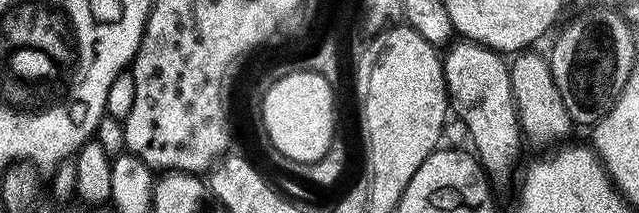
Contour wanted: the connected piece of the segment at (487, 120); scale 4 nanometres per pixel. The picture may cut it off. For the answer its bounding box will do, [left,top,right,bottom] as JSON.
[442,39,522,182]

